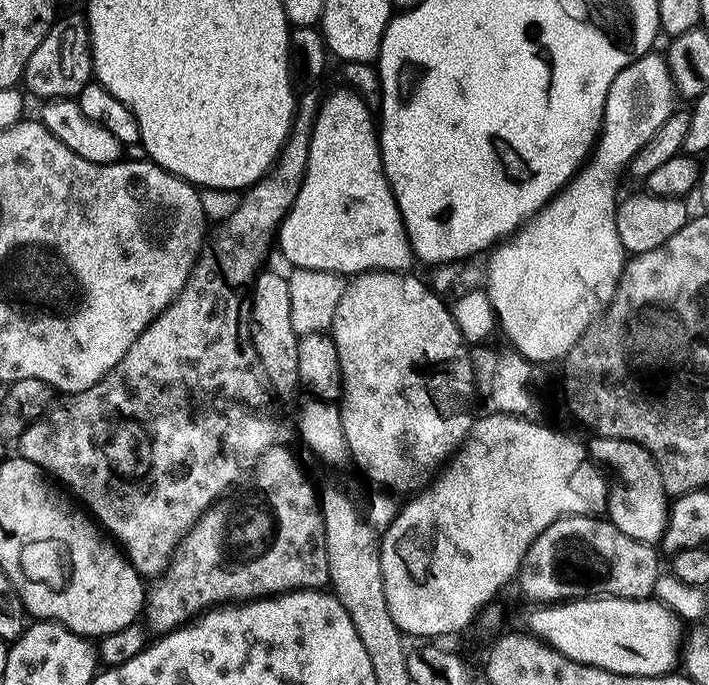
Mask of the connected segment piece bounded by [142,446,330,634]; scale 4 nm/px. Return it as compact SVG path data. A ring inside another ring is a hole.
M283 446L271 448L239 491L211 504L198 522L194 522L192 529L177 544L168 569L151 581L142 613L149 633L173 632L213 606L254 600L261 596L278 596L282 592L323 589L329 583L330 566L324 541L321 501L303 466L296 461L295 454Z

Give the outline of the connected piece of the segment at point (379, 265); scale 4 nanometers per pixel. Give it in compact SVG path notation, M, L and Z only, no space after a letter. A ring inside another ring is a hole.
M340 86L337 92L332 92L321 99L316 109L316 119L313 122L312 137L309 140L308 161L306 162L306 174L300 187L298 198L290 206L290 210L284 216L278 229L278 252L289 260L292 268L305 268L306 270L326 270L327 272L339 272L345 278L351 278L357 272L403 272L411 269L414 264L414 253L412 243L408 241L408 231L404 225L402 214L396 205L396 199L392 193L392 187L388 185L388 179L384 173L384 163L380 157L380 141L378 139L378 124L374 119L374 112L371 107L365 104L365 100L359 92L349 90Z

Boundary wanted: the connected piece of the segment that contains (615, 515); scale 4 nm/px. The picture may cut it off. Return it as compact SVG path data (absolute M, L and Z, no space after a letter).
M600 434L595 438L597 440L590 444L590 455L610 473L607 515L618 526L618 530L622 530L630 538L645 542L659 541L668 524L670 496L664 490L659 466L653 459L653 454L635 439L607 434Z

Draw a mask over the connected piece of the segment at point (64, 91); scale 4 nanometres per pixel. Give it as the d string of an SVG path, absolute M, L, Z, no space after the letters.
M76 12L70 13L69 16L63 16L61 15L49 28L46 38L42 38L42 42L38 42L38 50L34 50L34 54L30 54L30 62L26 62L24 67L23 87L28 87L37 96L37 101L40 102L79 97L82 89L89 84L94 76L92 70L92 43L88 37L87 19L81 13L79 16Z

